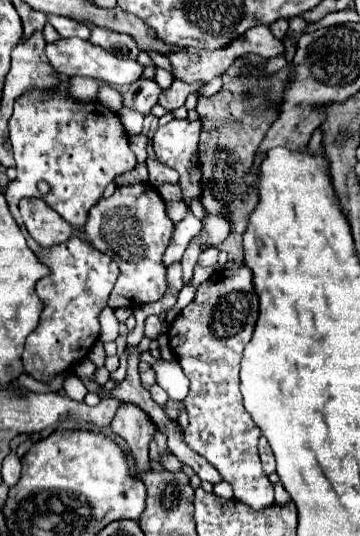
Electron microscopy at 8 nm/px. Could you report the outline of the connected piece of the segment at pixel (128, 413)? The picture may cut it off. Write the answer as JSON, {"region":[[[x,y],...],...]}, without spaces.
{"region":[[[123,403],[113,417],[111,431],[127,443],[127,447],[135,459],[137,477],[141,471],[149,471],[151,469],[149,443],[157,431],[153,421],[139,407],[135,407],[131,403]]]}

